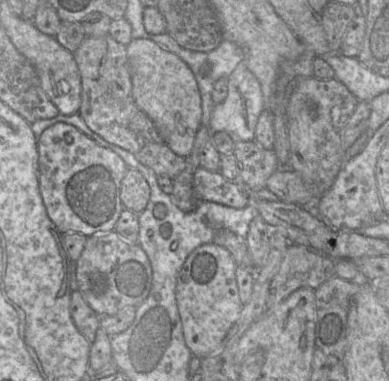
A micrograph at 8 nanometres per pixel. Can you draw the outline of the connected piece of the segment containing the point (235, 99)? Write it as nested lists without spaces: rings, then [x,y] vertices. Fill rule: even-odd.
[[[240,62],[227,78],[227,96],[223,102],[213,108],[209,129],[212,133],[226,132],[234,143],[255,140],[258,118],[265,109],[260,83],[255,75]]]

